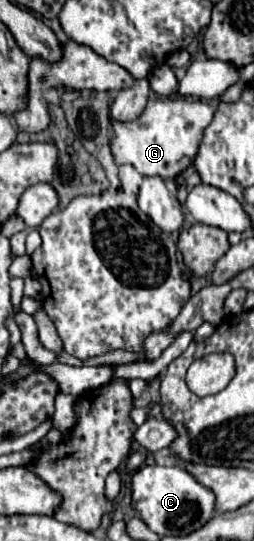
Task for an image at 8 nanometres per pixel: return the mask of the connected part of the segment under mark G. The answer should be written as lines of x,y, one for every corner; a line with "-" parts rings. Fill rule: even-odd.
149,97
145,111
139,119
129,123
111,121
111,149
115,163
133,165
141,175
159,175
163,179
175,179
185,171
195,155
203,135
203,129
213,119
213,107
201,99
185,97

